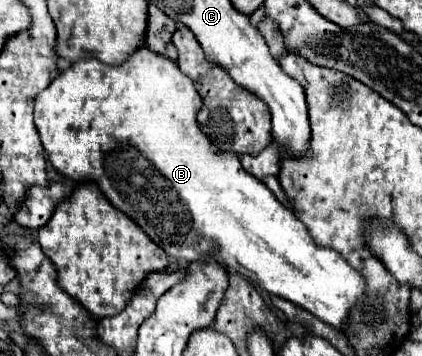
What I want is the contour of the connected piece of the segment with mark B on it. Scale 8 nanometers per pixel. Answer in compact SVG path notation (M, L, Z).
M143 44L119 66L107 66L101 60L83 58L83 60L73 62L67 70L61 70L53 78L53 82L43 92L39 92L37 98L35 98L35 126L39 130L41 144L43 144L45 152L47 152L47 156L49 156L51 164L55 166L55 170L59 170L61 174L73 178L75 182L83 182L87 178L87 180L99 184L99 188L111 200L111 204L117 206L121 212L129 214L129 218L133 218L153 242L163 246L163 250L167 252L169 258L179 260L179 262L185 262L185 260L187 262L197 262L201 258L213 258L219 264L225 264L229 270L235 270L237 274L243 274L253 284L267 290L269 294L289 300L289 302L301 306L303 310L311 312L313 316L317 316L325 324L341 330L345 326L345 320L351 316L351 310L367 294L365 278L353 266L349 266L349 262L343 256L339 256L337 250L315 244L315 240L311 238L305 224L289 208L285 208L263 182L259 182L257 178L251 178L251 174L247 174L243 170L243 166L241 166L239 158L235 158L235 154L215 154L215 150L211 150L211 142L207 142L207 136L199 130L199 126L195 122L195 114L197 114L199 108L201 108L201 98L199 98L199 94L195 90L195 84L179 72L179 68L177 68L177 64L173 60L163 58L161 54L153 52L147 44Z

